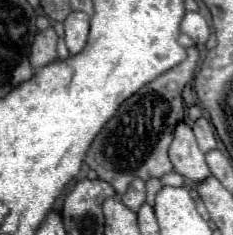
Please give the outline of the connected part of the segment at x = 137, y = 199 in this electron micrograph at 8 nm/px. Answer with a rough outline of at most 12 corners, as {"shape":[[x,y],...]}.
{"shape":[[135,179],[121,201],[139,211],[145,203],[145,183]]}

